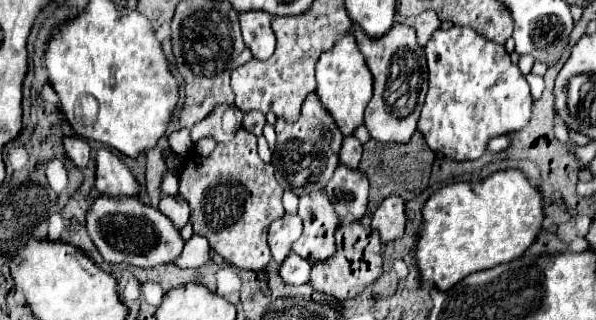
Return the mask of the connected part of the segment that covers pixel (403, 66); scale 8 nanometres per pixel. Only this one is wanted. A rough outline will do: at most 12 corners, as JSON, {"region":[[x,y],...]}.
{"region":[[353,27],[375,79],[365,127],[379,143],[407,143],[427,93],[415,31],[383,39]]}

